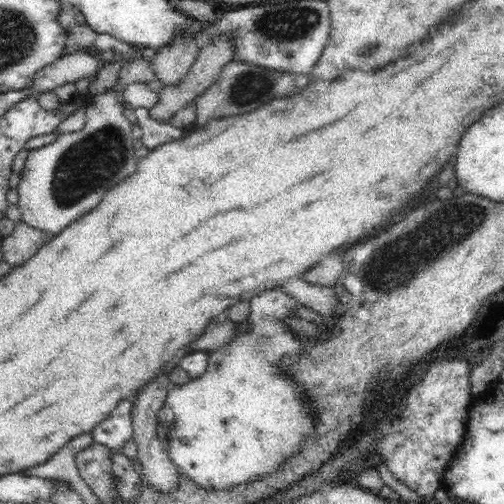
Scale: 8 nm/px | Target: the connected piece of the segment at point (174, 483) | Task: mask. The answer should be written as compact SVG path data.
M167 375L156 376L142 390L138 390L138 393L132 398L134 402L134 406L132 406L133 441L137 448L136 463L141 467L142 481L144 485L150 487L152 491L156 491L158 495L166 496L174 495L179 490L181 484L179 471L167 459L163 445L156 438L155 431L157 412L162 404L163 398L166 396L167 388L170 386L167 381Z

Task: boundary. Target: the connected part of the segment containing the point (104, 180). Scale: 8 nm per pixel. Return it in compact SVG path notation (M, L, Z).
M114 90L89 97L84 108L88 122L82 130L59 135L54 143L28 154L16 188L21 222L46 236L58 236L75 220L96 208L110 188L136 172L133 124L122 114L124 107Z

